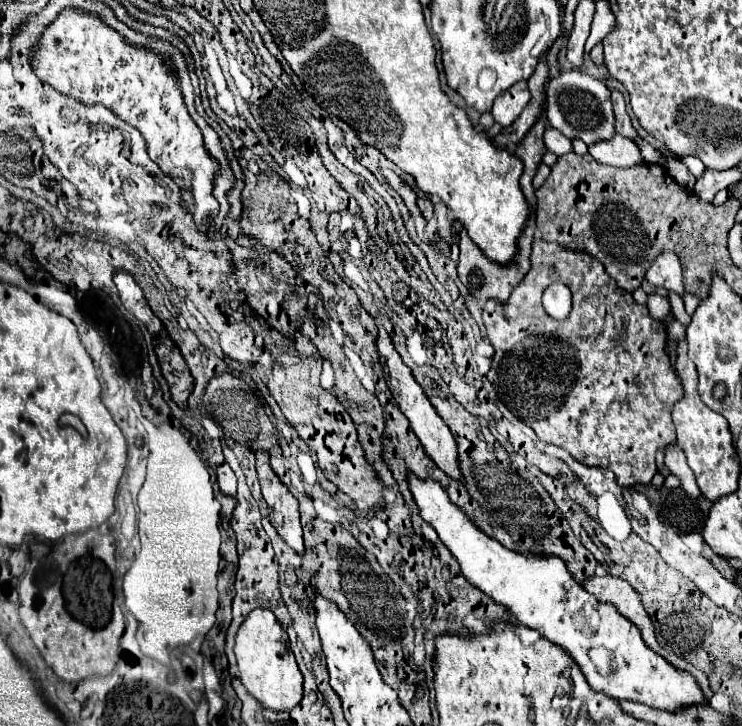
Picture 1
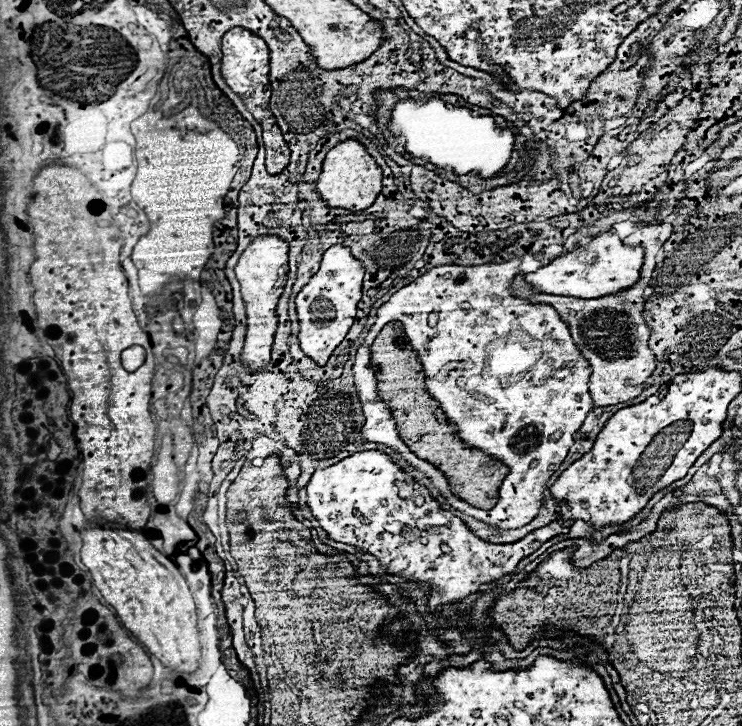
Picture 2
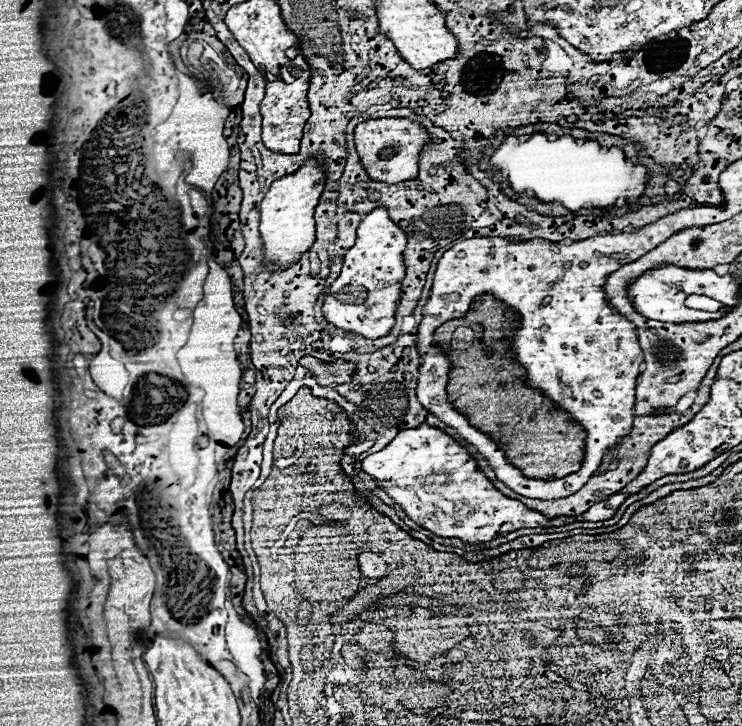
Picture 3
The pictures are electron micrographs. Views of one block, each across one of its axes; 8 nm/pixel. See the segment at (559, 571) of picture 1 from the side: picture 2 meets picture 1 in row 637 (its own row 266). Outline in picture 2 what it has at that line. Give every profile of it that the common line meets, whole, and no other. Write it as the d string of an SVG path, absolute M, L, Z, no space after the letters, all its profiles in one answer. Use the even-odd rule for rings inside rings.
M614 230L598 234L588 244L574 248L572 252L554 258L550 264L538 268L536 272L524 274L524 280L542 294L554 296L574 296L574 298L600 298L604 294L614 294L636 282L640 276L644 250L640 246L624 246Z

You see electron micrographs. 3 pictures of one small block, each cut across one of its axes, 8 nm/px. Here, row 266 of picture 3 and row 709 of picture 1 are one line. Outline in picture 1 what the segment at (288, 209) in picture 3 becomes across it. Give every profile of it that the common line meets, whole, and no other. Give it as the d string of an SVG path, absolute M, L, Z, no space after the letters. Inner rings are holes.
M266 608L252 610L236 632L234 652L240 668L240 680L246 690L252 692L252 696L256 696L258 702L270 710L288 710L296 706L302 696L302 672L298 670L294 654L284 638L286 634L280 622Z

